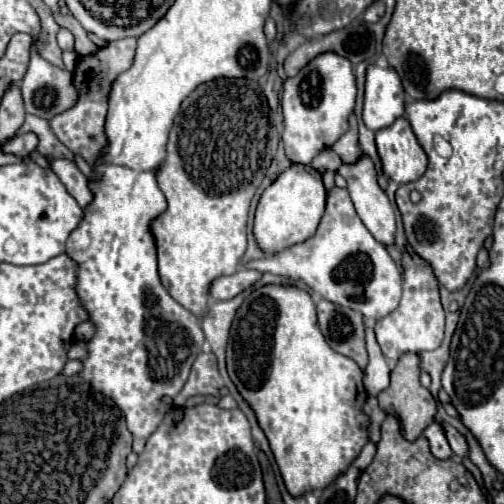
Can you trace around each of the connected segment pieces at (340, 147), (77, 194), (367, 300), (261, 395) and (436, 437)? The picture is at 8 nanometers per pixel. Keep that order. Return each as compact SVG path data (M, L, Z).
M354 113L349 117L349 129L331 147L342 159L344 164L355 163L362 156L362 151L358 144L358 125Z
M48 159L50 169L58 175L58 179L64 183L68 193L76 199L80 207L86 207L92 201L92 193L88 189L88 181L82 175L82 171L74 165L74 161L68 159Z
M334 187L326 199L326 211L312 239L292 245L276 255L250 261L246 267L268 271L274 275L304 281L310 289L322 295L322 299L360 311L366 319L378 321L392 313L402 295L402 275L386 247L380 245L372 233L364 227L354 211L346 189Z
M266 285L252 291L234 317L226 349L226 365L238 393L256 413L258 425L270 443L290 495L302 497L310 491L322 491L328 487L328 483L332 483L336 475L342 475L370 441L370 417L362 413L366 403L366 391L362 385L364 373L352 359L336 353L326 343L316 323L316 305L306 291L280 285Z
M438 421L428 425L422 435L428 439L430 451L432 451L432 455L436 455L436 459L450 459L452 457L452 449L450 449L446 435L444 435L444 429L440 427Z

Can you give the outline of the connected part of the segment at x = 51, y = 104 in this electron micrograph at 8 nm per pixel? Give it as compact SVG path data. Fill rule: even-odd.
M34 43L30 47L28 71L26 71L20 87L22 87L22 95L24 95L26 113L32 113L46 121L68 111L68 107L72 107L72 103L76 103L76 85L72 83L72 73L42 59L38 55L37 46Z

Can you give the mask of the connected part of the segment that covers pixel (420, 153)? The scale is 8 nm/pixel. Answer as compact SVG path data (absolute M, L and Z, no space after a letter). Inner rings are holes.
M400 117L390 127L380 129L376 133L376 147L382 161L382 171L394 183L404 185L424 175L428 157L406 117Z

